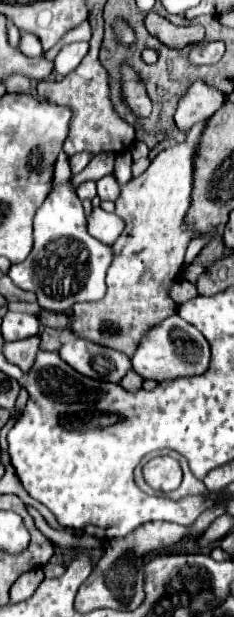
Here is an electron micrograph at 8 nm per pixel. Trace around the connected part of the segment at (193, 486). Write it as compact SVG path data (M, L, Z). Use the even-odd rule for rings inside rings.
M170 451L168 454L170 457L174 457L174 459L180 461L182 471L184 471L184 481L182 481L182 485L180 485L174 493L170 493L168 497L170 497L170 499L182 499L182 497L186 497L186 495L200 495L200 493L204 493L204 491L206 491L206 485L192 475L192 471L188 469L186 459L184 459L180 453L176 453L176 451Z

